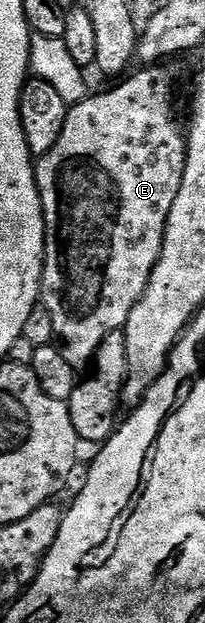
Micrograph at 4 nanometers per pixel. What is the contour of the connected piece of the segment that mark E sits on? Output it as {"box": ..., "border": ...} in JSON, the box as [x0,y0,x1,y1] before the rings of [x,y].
{"box":[35,64,187,372],"border":[[[156,64],[139,68],[132,78],[124,77],[122,79],[124,82],[120,86],[115,86],[104,94],[92,93],[85,101],[74,103],[67,111],[67,119],[61,128],[61,136],[57,136],[57,144],[53,144],[53,148],[49,148],[49,152],[35,162],[35,183],[43,205],[41,304],[53,320],[53,332],[61,356],[65,356],[65,364],[69,364],[76,372],[82,371],[90,363],[95,356],[95,349],[105,336],[122,331],[133,304],[145,292],[149,276],[163,247],[163,229],[169,220],[169,208],[173,208],[173,200],[177,200],[177,192],[181,188],[187,159],[187,140],[184,127],[182,130],[175,123],[175,78],[165,67],[166,65]]]}

